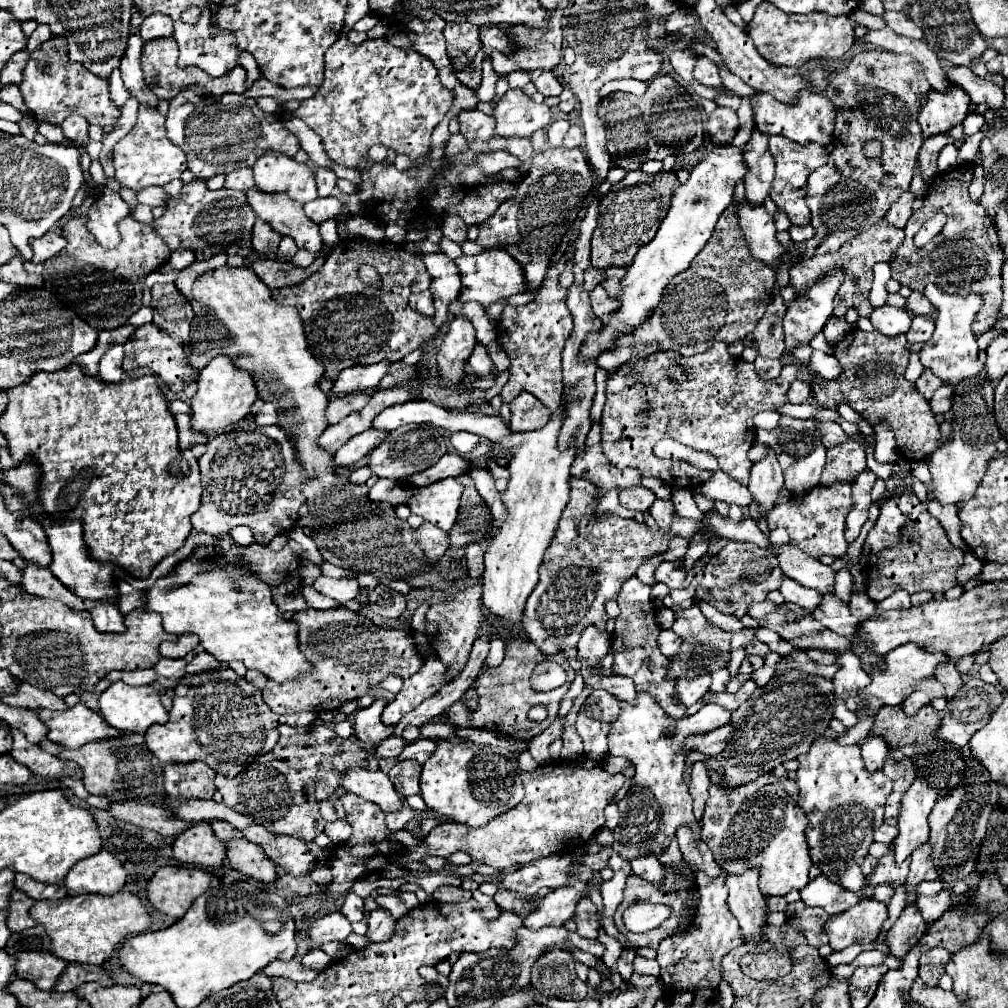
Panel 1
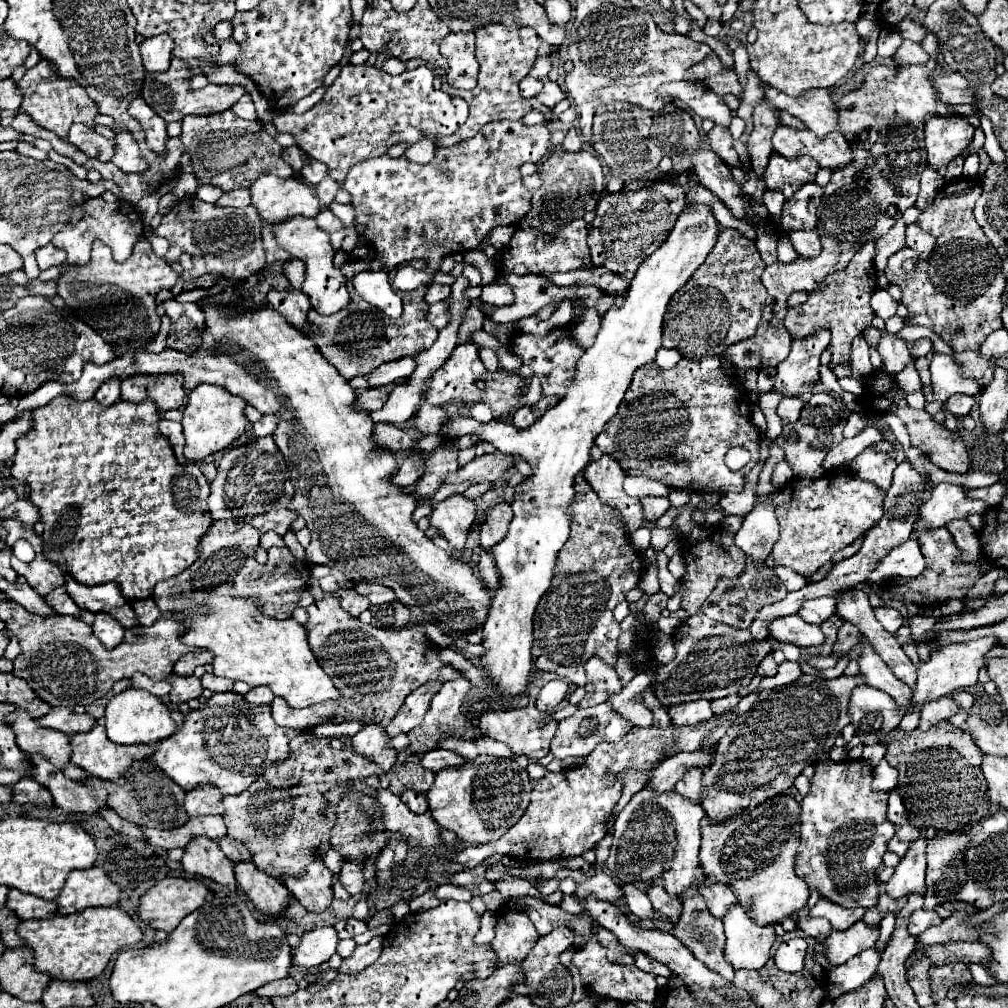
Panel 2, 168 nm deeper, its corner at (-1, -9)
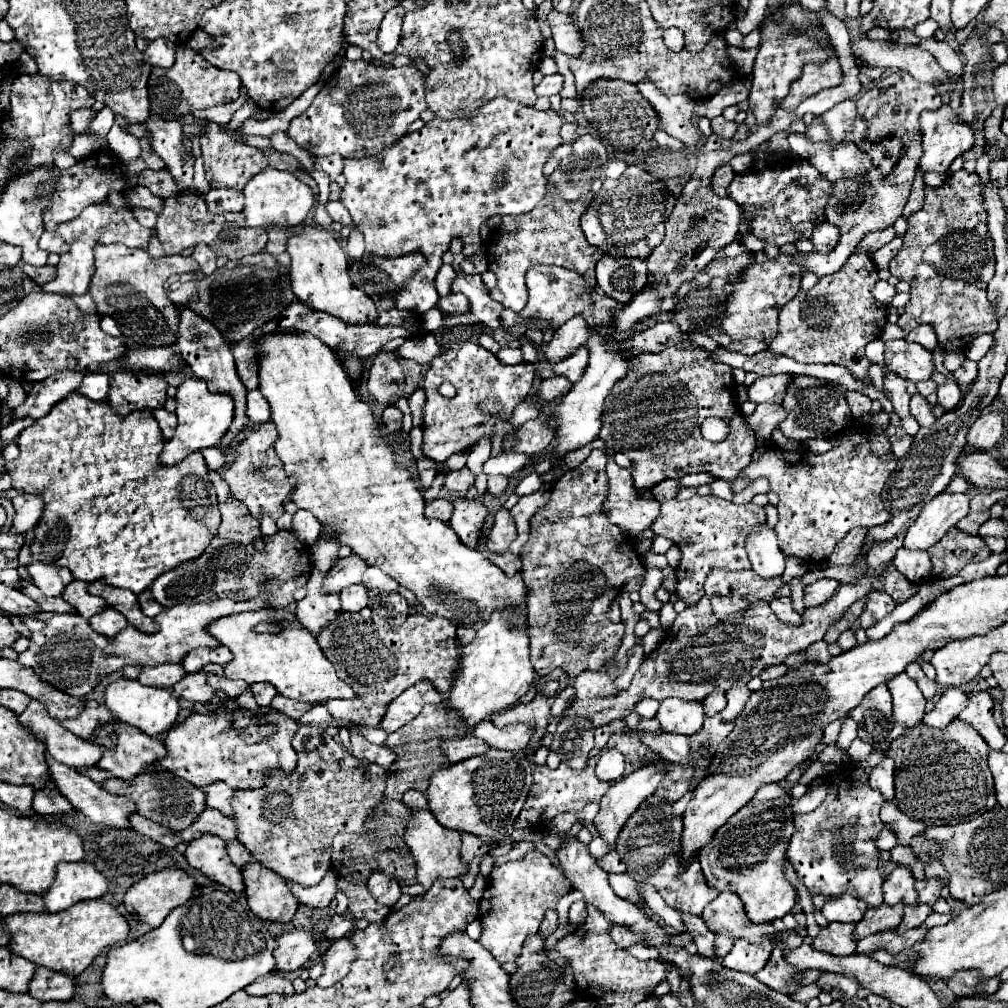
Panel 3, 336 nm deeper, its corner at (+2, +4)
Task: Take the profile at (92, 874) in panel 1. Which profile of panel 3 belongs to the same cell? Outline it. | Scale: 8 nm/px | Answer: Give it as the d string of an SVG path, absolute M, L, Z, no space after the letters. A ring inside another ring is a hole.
M62 862L56 868L56 878L48 892L44 892L44 908L46 912L62 912L76 902L102 898L108 892L106 878L94 870L88 862Z

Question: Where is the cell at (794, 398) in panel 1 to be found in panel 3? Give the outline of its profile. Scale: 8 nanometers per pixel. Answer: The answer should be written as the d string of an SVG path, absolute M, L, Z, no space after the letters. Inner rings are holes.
M764 402L764 404L758 404L754 414L746 416L744 422L746 422L746 428L750 432L754 432L756 438L764 438L768 440L772 430L786 418L786 410L782 410L780 404L770 404L770 402Z

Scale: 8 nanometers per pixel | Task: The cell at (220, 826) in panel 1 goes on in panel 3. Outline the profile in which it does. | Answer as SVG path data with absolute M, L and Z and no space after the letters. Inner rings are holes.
M234 840L234 842L228 842L228 854L230 854L230 858L232 858L232 862L238 866L238 868L244 868L246 864L250 864L252 862L252 854L238 842L238 840Z

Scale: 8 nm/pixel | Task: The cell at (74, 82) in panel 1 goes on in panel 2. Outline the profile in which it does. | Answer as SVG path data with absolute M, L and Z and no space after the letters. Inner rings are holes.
M27 69L27 73L23 75L23 79L17 85L23 91L21 111L29 113L37 125L57 133L61 139L65 139L65 135L69 133L69 127L73 123L83 123L95 128L95 117L99 115L97 103L93 103L93 99L89 99L85 87L81 87L75 79L63 79L57 75L55 69L51 69L51 73L47 77L31 81L29 69Z

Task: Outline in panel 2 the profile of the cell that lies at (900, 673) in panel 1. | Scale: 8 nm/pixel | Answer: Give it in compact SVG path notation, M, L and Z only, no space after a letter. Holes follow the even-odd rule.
M983 637L983 639L967 641L967 643L953 643L953 645L943 645L939 649L933 649L929 653L929 661L921 661L921 665L917 667L917 683L913 689L911 703L921 705L927 701L939 699L943 695L949 695L957 689L967 689L967 687L975 685L977 673L983 667L983 657L995 645L997 643L993 643L993 639Z

